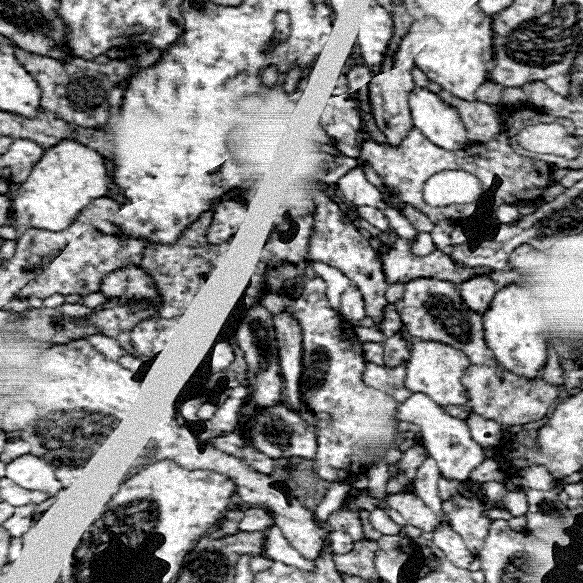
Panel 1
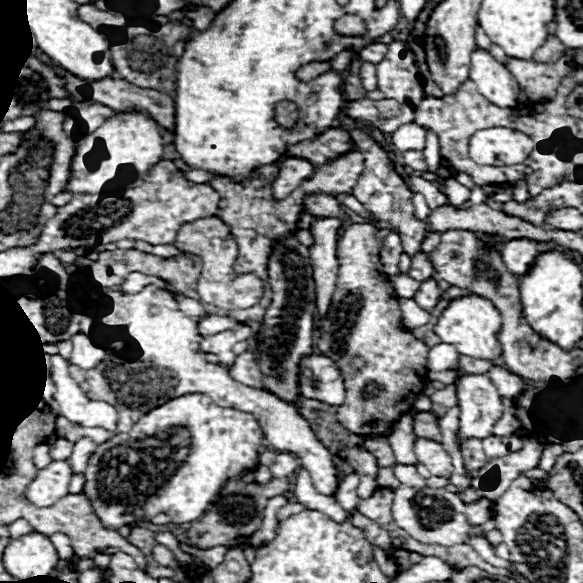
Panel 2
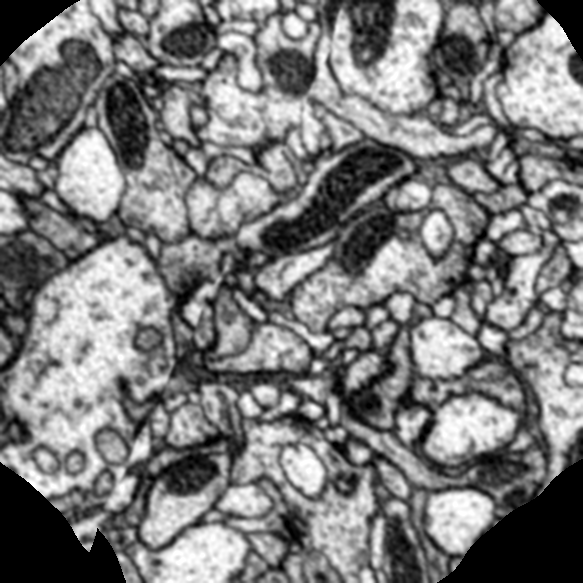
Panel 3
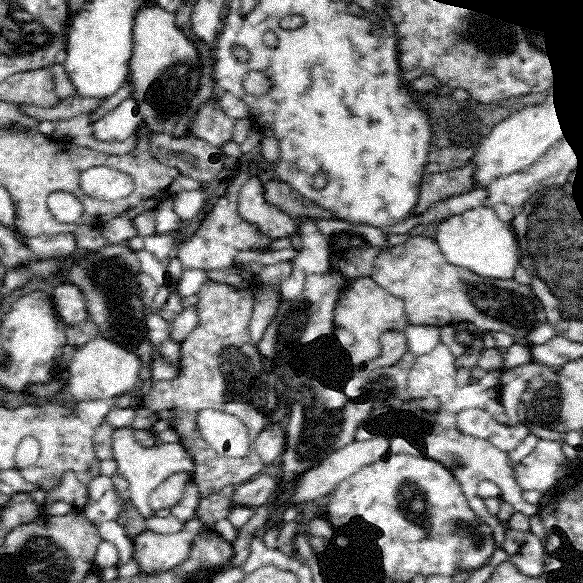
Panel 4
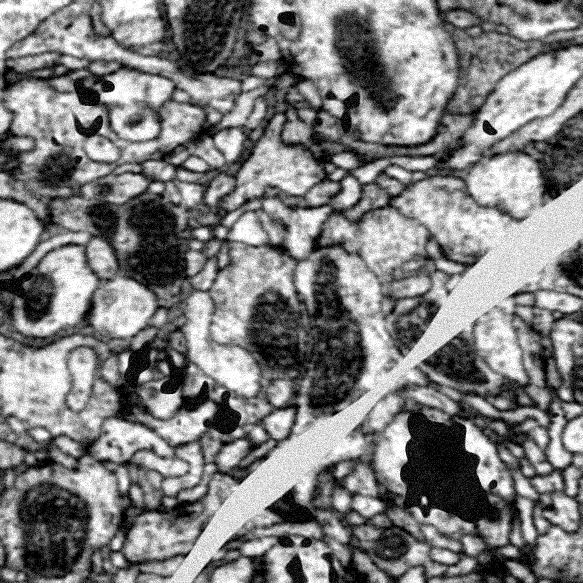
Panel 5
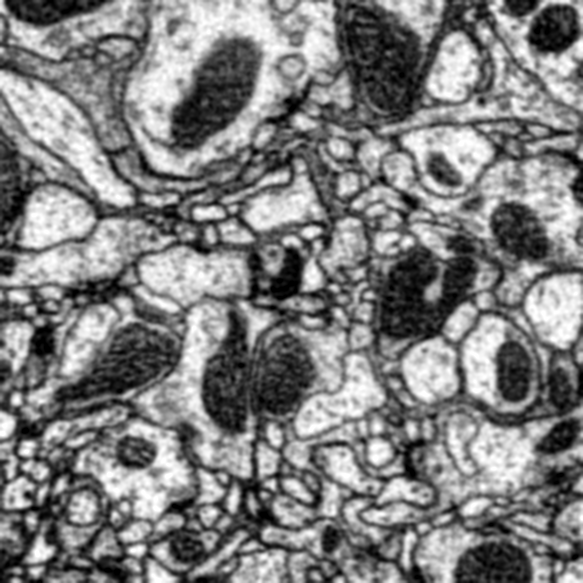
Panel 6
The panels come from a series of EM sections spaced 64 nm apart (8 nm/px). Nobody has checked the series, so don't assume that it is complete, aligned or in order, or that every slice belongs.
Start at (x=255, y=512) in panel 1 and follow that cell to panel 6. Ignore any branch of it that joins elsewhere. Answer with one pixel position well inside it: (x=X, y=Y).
(x=207, y=516)

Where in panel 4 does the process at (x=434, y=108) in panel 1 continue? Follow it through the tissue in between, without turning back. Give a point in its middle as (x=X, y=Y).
(x=118, y=126)

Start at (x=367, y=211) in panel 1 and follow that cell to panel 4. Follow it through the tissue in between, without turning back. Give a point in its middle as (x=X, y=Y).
(x=188, y=204)

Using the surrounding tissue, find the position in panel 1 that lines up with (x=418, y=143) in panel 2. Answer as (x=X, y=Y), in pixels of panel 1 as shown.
(x=369, y=194)

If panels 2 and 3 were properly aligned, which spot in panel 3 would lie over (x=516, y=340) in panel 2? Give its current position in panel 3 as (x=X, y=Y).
(x=474, y=379)

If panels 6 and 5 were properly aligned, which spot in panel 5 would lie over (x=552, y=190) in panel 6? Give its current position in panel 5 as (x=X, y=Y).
(x=23, y=127)

